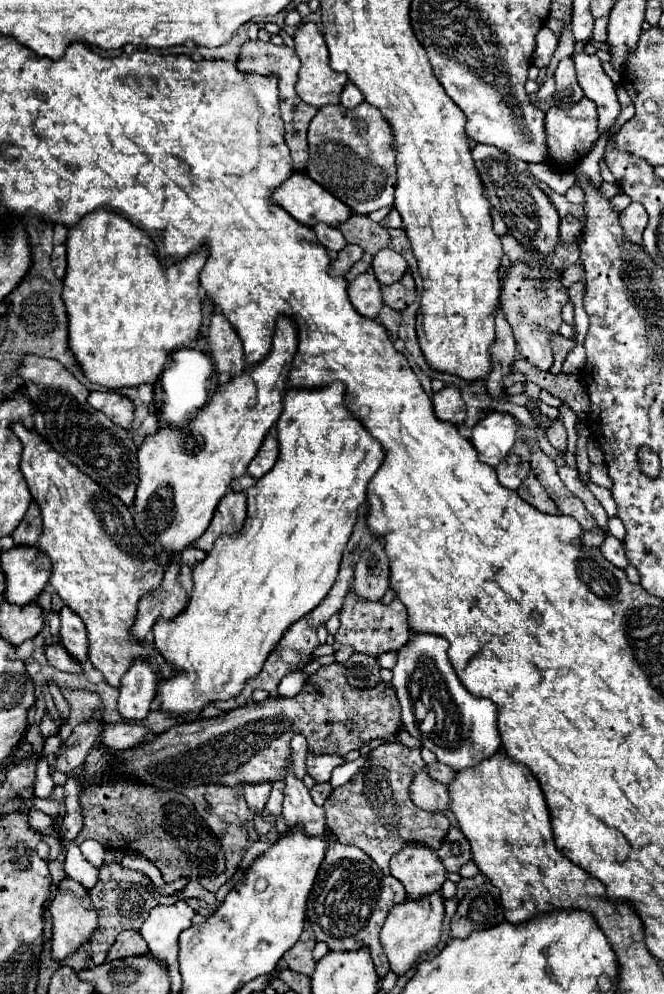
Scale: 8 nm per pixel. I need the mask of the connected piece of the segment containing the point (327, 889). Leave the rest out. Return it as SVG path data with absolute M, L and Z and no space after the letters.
M336 838L330 840L326 858L318 870L316 882L308 896L308 922L314 930L318 942L328 944L334 952L350 952L368 948L374 960L378 978L390 970L388 960L382 952L378 934L382 924L386 922L392 906L402 904L406 900L406 892L394 876L384 876L378 864L356 846L344 846Z

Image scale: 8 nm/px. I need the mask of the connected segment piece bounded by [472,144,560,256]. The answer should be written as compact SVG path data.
M478 144L472 150L476 168L480 172L480 178L486 188L486 196L492 204L492 208L504 218L508 232L526 248L526 250L536 250L542 256L552 256L558 244L558 224L560 218L556 216L556 208L550 202L550 198L538 188L532 176L526 172L518 172L516 166L510 166L508 154L500 152L494 146Z

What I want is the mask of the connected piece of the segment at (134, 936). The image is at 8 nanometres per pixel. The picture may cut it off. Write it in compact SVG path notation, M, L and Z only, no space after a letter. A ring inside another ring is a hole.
M126 930L122 932L122 936L118 936L118 940L114 942L114 946L110 948L106 960L112 962L116 958L126 958L126 956L138 956L138 954L146 954L148 946L142 940L142 936L134 930Z

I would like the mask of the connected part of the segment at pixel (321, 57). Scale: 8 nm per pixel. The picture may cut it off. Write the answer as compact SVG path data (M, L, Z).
M306 22L302 26L298 26L296 34L294 34L294 42L296 42L296 54L300 56L300 72L298 72L298 82L296 82L296 92L298 96L310 104L310 106L316 106L316 108L322 108L326 104L340 104L338 96L348 80L346 74L338 74L330 68L328 64L328 48L326 48L326 42L324 42L324 36L322 32L318 30L316 24L312 22Z

